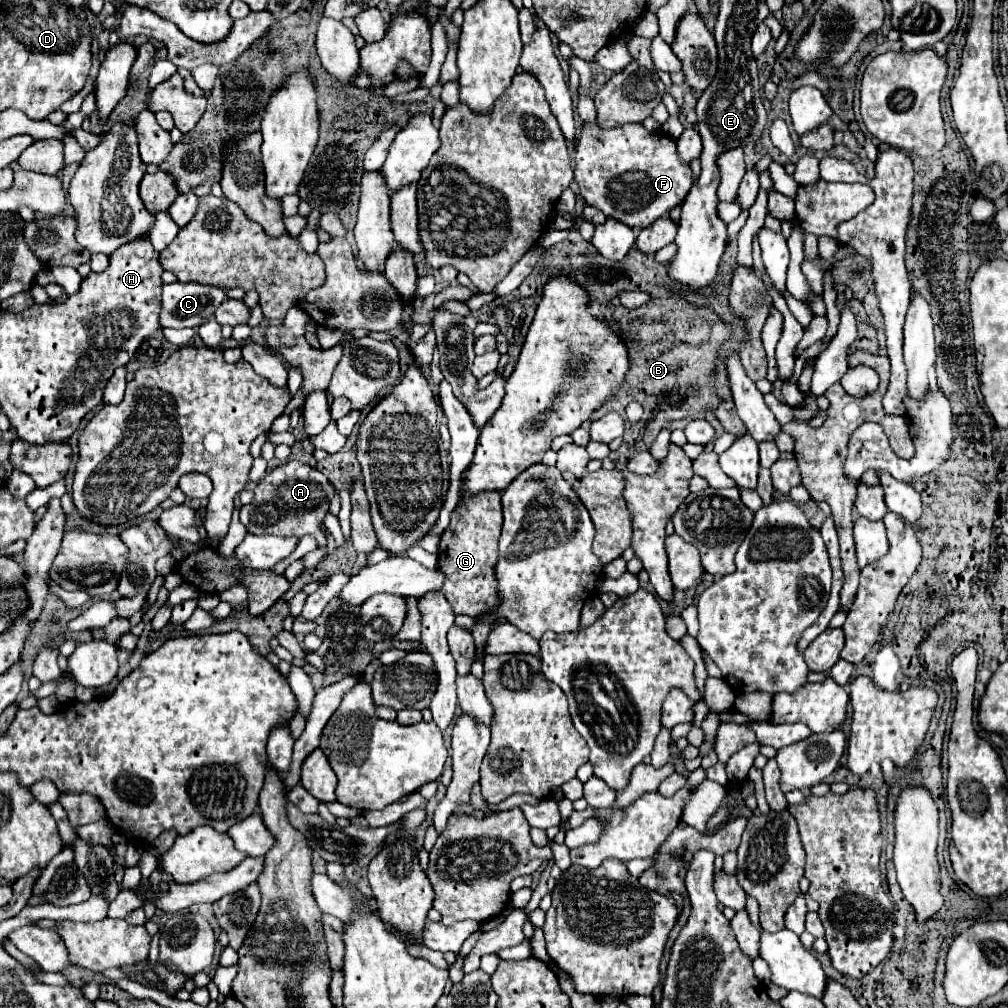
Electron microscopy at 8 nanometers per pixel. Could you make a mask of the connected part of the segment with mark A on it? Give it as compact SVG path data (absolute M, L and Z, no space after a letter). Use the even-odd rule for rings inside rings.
M288 460L280 466L274 468L276 474L270 476L270 478L264 478L256 484L254 492L254 500L248 504L248 506L242 506L240 508L240 520L242 524L246 526L246 530L250 534L276 534L276 536L296 536L298 540L304 538L306 534L310 534L316 542L318 542L318 548L326 548L326 534L322 530L322 522L324 522L324 516L328 514L328 506L330 506L330 498L336 494L332 482L322 474L318 472L316 468L308 466L308 464L302 464L298 460Z

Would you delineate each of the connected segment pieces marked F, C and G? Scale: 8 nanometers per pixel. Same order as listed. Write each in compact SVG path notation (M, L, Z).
M584 122L576 146L574 178L586 204L596 206L632 228L646 228L672 208L680 206L694 184L688 164L680 160L676 142L670 136L650 134L642 124L630 122L614 130L602 130L594 122Z
M194 282L164 284L160 322L164 328L196 328L212 320L216 306L226 298L228 288Z
M498 490L478 492L472 498L464 496L460 500L460 506L452 512L452 522L440 538L438 570L446 574L440 592L444 592L454 614L478 616L500 604L494 576L498 560L496 544L500 532L502 532L502 506Z

